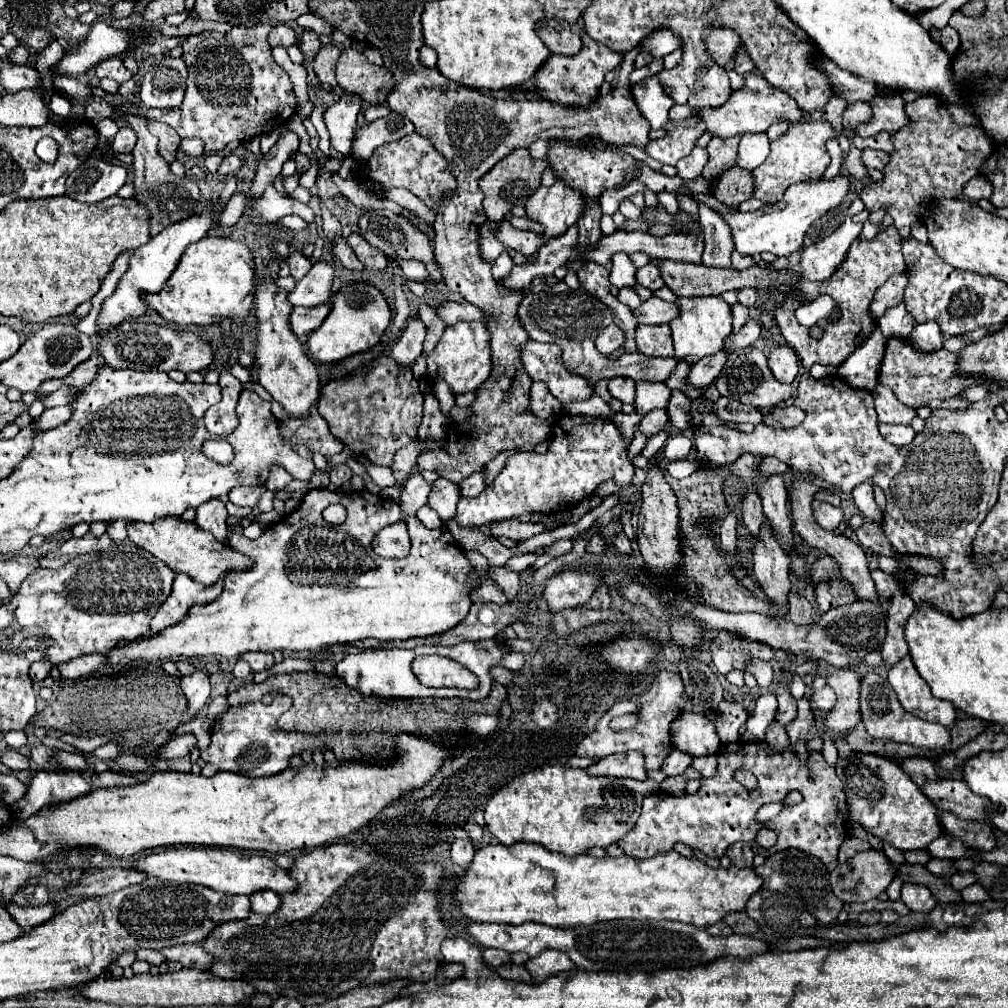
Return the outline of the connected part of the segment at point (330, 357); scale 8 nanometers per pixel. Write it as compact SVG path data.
M347 283L329 299L331 311L327 319L321 323L317 331L313 331L307 339L309 355L321 363L337 363L361 351L369 351L377 341L381 341L389 321L391 321L391 307L385 295L371 283Z

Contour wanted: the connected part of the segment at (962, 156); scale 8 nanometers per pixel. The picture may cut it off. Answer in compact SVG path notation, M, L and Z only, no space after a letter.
M927 95L905 103L905 113L909 123L891 135L895 149L889 153L889 163L881 171L883 179L867 183L859 199L869 213L885 207L901 237L909 239L911 225L923 217L927 201L963 197L963 185L981 173L981 161L989 157L993 145L979 125L955 123L945 103L937 97Z

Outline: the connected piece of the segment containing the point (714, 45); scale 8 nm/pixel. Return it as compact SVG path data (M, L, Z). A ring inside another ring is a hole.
M707 29L705 31L705 43L707 43L709 55L721 67L727 65L735 57L737 49L741 47L741 39L731 29Z

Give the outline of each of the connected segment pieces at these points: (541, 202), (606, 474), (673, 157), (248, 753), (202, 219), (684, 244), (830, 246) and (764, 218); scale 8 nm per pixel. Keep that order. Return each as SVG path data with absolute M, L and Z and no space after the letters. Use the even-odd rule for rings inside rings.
M555 181L553 187L539 187L533 197L529 197L527 217L543 225L543 241L561 237L581 215L583 197L567 189L561 181Z
M561 413L561 423L555 423L555 433L551 439L547 439L547 443L549 449L543 455L535 451L517 451L509 455L505 467L489 489L485 489L477 499L459 501L457 523L473 529L479 525L479 521L487 523L515 519L523 513L559 511L571 505L571 491L567 489L577 489L578 503L593 495L607 479L615 479L619 490L631 485L635 469L627 459L627 449L623 447L621 433L613 421Z
M701 121L693 127L675 127L665 137L649 141L647 153L653 159L661 161L663 165L675 165L681 157L691 153L691 149L695 147L695 141L701 137L701 133L703 133Z
M275 693L271 705L263 705L261 701L229 707L221 719L213 725L211 745L201 751L201 757L215 765L219 771L233 771L245 777L265 777L281 773L289 767L289 757L301 753L303 749L323 749L323 743L315 737L303 733L289 733L277 727L279 715L283 715L291 707L291 697L283 693Z
M205 209L203 213L199 215L193 215L193 217L187 217L187 221L179 221L177 225L169 225L169 229L163 229L159 235L151 237L149 243L141 245L139 249L133 251L131 255L131 263L129 263L129 271L121 277L113 297L105 299L103 303L103 309L101 309L101 315L97 319L97 331L107 331L109 327L125 321L127 317L131 315L141 315L145 313L147 305L143 303L143 299L139 297L141 291L147 291L147 293L157 293L163 289L165 281L169 279L169 275L173 273L179 257L183 255L183 251L187 249L187 245L203 239L207 235L207 231L215 225L213 221L213 209Z
M615 231L613 235L609 237L603 237L597 247L585 247L585 259L591 259L595 263L601 263L601 265L607 265L609 263L609 257L623 251L627 255L631 253L647 253L649 257L657 257L657 259L671 259L671 261L683 261L683 263L701 263L701 253L703 253L703 237L691 237L691 235L685 235L685 233L673 233L673 235L665 235L665 237L655 237L655 235L649 235L649 233L641 233L641 231L629 231L629 233L623 233L623 231Z
M845 219L845 223L837 231L807 245L799 261L803 279L827 281L835 265L839 265L845 259L845 253L849 251L851 241L857 239L861 229L863 229L863 223L853 223L851 219Z
M835 177L831 181L811 181L811 183L795 183L787 189L785 199L765 207L767 203L759 199L747 199L739 205L741 211L751 211L751 213L741 213L737 211L735 215L725 215L725 221L733 229L733 243L739 253L743 255L755 255L763 251L773 251L773 255L791 255L793 251L803 247L803 237L805 231L827 211L835 209L843 197L849 191L849 181L845 177ZM763 207L763 209L759 209Z

